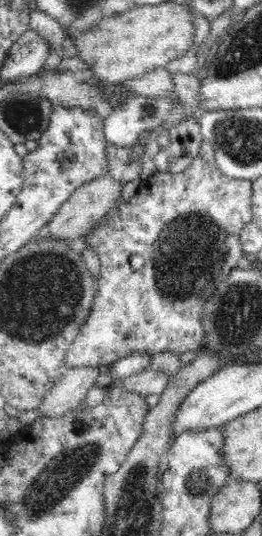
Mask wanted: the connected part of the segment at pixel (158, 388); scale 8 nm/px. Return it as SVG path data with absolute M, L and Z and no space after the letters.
M148 367L142 369L142 372L128 376L128 378L114 379L111 386L122 387L122 389L130 392L134 391L134 393L138 393L143 397L150 396L150 394L160 396L168 386L170 378L171 376L168 373Z

